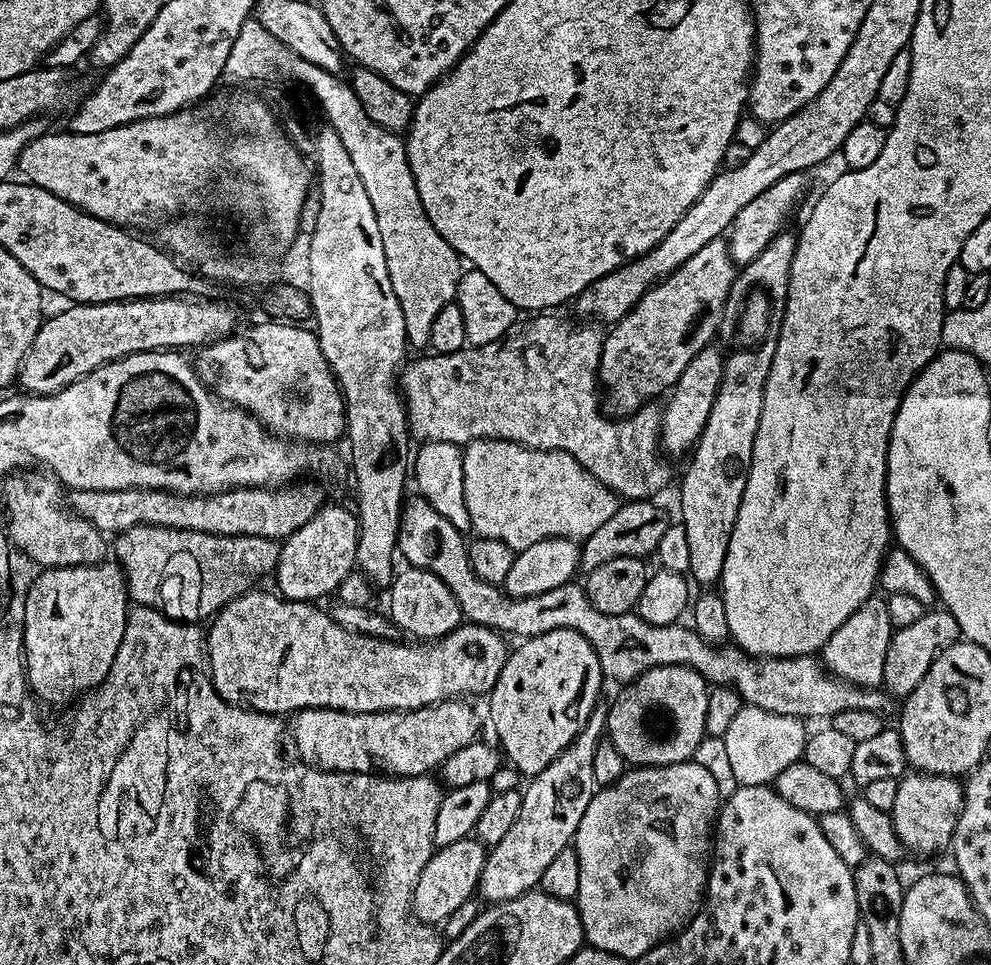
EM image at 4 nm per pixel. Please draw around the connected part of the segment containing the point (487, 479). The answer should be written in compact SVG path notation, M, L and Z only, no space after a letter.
M473 440L464 448L464 489L466 490L466 510L470 510L470 518L472 519L471 531L476 532L477 537L498 538L502 542L506 542L506 546L510 546L515 553L526 550L526 546L534 546L534 542L542 542L546 538L554 538L555 536L564 536L568 540L577 542L583 541L585 536L594 534L594 530L598 530L598 526L605 524L609 518L614 518L614 514L621 505L616 493L611 492L606 486L602 486L602 482L598 482L598 478L594 478L594 474L587 472L570 454L547 452L541 448L527 448L505 440Z

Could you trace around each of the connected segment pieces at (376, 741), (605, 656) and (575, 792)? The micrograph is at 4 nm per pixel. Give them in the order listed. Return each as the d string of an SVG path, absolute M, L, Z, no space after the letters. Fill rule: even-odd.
M453 698L451 700L441 700L438 704L431 704L425 708L410 710L409 712L343 712L337 708L301 708L299 712L291 717L290 740L296 743L296 752L300 755L297 757L303 763L310 764L314 768L323 768L326 772L367 772L369 774L387 774L393 778L399 778L401 776L422 776L439 769L444 760L450 758L450 754L454 754L454 750L462 750L462 746L471 744L473 740L477 739L476 716L466 704L469 703L466 703L463 699Z
M416 494L413 497L413 500L411 497L405 503L400 517L399 555L405 556L411 567L421 568L424 572L437 576L448 587L450 594L454 594L460 607L460 615L469 624L481 624L483 628L492 628L509 637L510 635L520 636L516 638L550 634L550 630L574 630L582 634L586 642L590 642L600 663L601 673L607 679L609 676L612 680L620 680L619 682L634 681L643 672L654 670L658 666L686 666L693 668L702 679L708 681L709 685L727 686L731 691L740 695L745 705L761 708L770 714L793 718L809 718L808 716L831 718L834 714L842 714L842 710L870 710L881 714L887 713L888 703L890 703L887 692L880 688L860 688L856 684L847 684L844 680L837 680L835 676L826 674L823 663L815 655L751 656L749 652L743 652L741 648L735 646L717 646L704 641L692 626L687 623L684 625L684 622L654 626L632 612L602 614L602 610L593 606L590 598L584 593L583 587L576 582L554 586L554 590L542 590L542 594L533 596L507 595L501 585L482 582L482 578L478 578L468 557L465 533L450 526L450 522L446 522L446 518L442 518L442 514L438 514L438 510L434 510L434 506L430 506L430 502L426 502L423 496Z
M597 706L574 742L570 742L570 746L566 746L566 750L558 754L546 770L527 781L528 789L526 784L514 826L510 826L502 842L491 845L486 852L478 892L488 899L489 905L501 904L533 891L539 885L546 866L550 866L557 854L562 854L562 850L573 843L578 822L582 822L586 806L590 806L598 791L594 778L594 750L598 750L605 732L606 712Z

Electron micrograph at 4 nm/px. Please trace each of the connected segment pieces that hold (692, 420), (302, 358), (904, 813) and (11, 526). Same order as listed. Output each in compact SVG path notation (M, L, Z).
M709 346L698 350L698 354L690 358L690 366L682 370L676 387L671 389L667 397L668 405L663 405L660 417L660 447L667 455L669 452L672 456L680 456L696 444L706 426L711 407L714 406L714 398L718 394L720 379L724 374L725 361L723 351L719 352L716 346Z
M268 322L272 324L256 324L253 328L241 327L239 330L233 331L231 336L223 336L220 340L214 340L210 344L205 344L195 353L194 356L194 367L198 375L200 375L200 380L203 384L211 390L216 399L224 401L226 404L232 405L233 408L241 408L244 412L248 412L251 416L260 418L263 417L263 412L267 410L271 404L288 404L296 396L296 384L301 384L302 387L308 391L308 397L304 400L304 409L293 418L292 424L288 424L284 428L283 435L288 438L299 438L304 442L312 442L317 438L324 438L320 436L340 436L343 437L346 432L346 421L344 419L344 397L340 394L340 386L336 383L336 378L332 374L332 367L326 362L326 358L322 354L320 349L320 339L316 336L315 331L311 327L300 328L299 323L296 322Z
M908 774L900 780L898 798L894 798L890 813L892 825L909 853L921 852L928 856L951 841L952 832L956 829L956 819L960 817L960 807L963 805L964 789L957 777Z
M17 470L3 482L4 508L8 511L6 529L11 545L19 552L25 552L41 569L77 568L83 564L105 563L110 548L104 545L105 533L99 532L90 522L77 516L66 503L66 492L61 483L47 470Z

